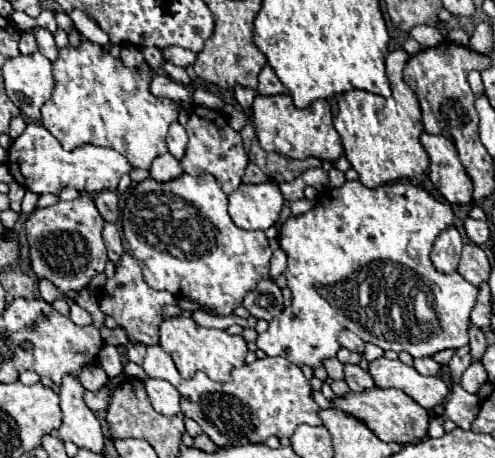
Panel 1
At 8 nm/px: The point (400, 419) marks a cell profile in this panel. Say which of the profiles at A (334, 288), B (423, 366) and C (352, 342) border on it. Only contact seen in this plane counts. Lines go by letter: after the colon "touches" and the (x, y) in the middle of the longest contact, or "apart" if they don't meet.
A: apart
B: apart
C: apart

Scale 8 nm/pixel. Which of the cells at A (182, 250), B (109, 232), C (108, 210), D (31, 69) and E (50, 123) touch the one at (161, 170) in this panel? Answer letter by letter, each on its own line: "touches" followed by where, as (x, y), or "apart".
A: touches (165, 181)
B: apart
C: apart
D: apart
E: touches (156, 157)

